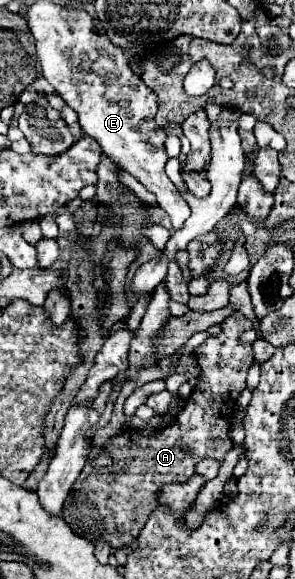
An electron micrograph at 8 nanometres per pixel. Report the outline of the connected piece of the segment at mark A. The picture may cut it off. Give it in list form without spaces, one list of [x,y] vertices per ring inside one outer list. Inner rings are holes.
[[[241,312],[225,318],[221,334],[209,336],[197,348],[197,364],[201,368],[199,388],[189,398],[185,410],[163,430],[155,430],[145,436],[139,430],[123,430],[109,438],[103,448],[91,448],[91,460],[87,460],[81,476],[75,480],[65,504],[63,520],[71,530],[91,542],[105,540],[113,548],[129,546],[131,540],[145,526],[149,514],[159,506],[159,492],[167,484],[181,484],[195,474],[195,464],[201,458],[225,460],[225,454],[233,448],[229,438],[229,410],[245,388],[247,370],[253,364],[253,344],[243,340],[245,330],[253,328]],[[99,452],[109,454],[113,464],[105,468],[93,466]]]

